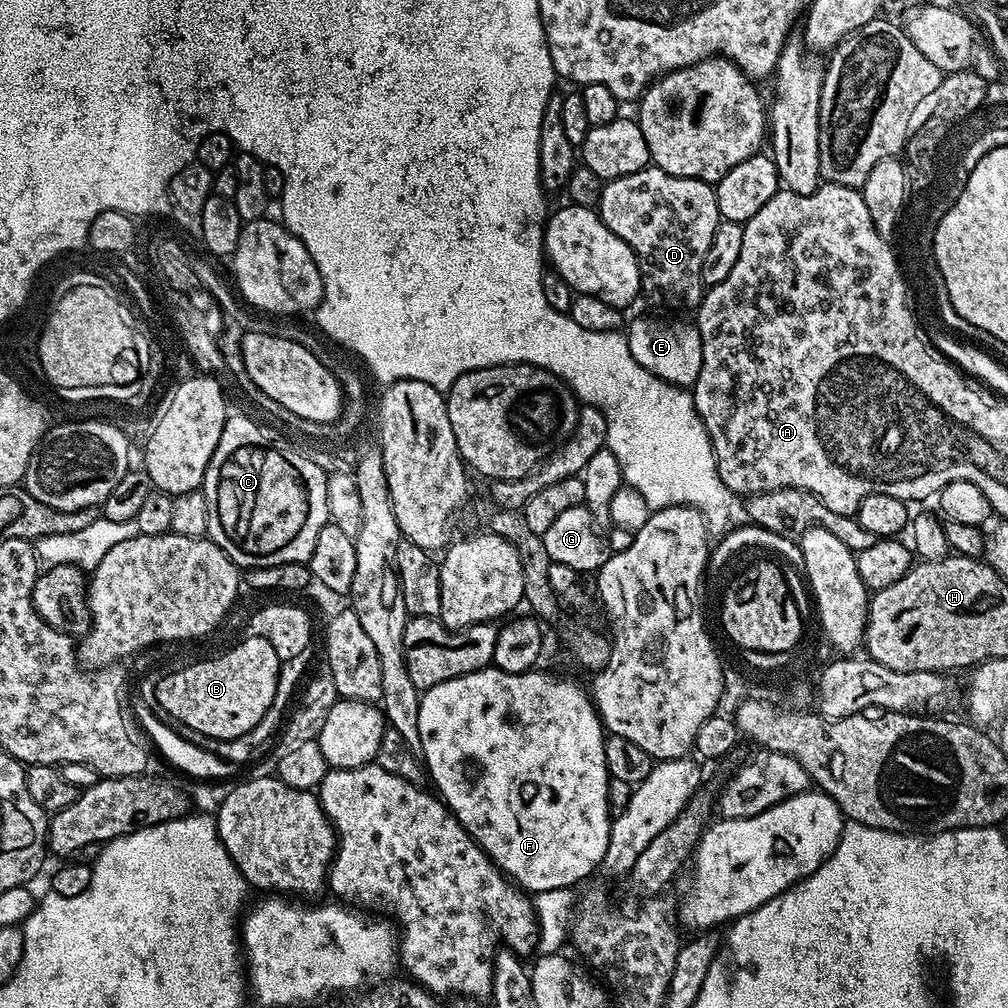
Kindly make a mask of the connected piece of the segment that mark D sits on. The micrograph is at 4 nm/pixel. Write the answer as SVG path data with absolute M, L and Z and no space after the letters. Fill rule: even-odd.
M649 166L607 181L600 191L598 211L604 225L634 250L640 262L643 299L664 308L692 310L699 305L706 288L700 277L702 258L710 250L714 230L722 219L713 185Z

